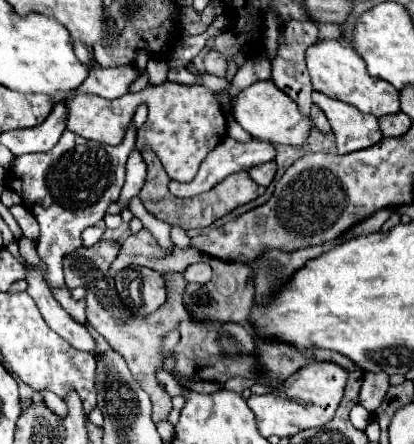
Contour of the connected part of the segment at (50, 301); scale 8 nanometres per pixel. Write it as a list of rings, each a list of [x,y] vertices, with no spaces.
[[[26,265],[28,269],[28,289],[26,293],[36,301],[44,321],[48,323],[48,327],[52,331],[56,331],[62,339],[66,339],[72,347],[80,349],[80,351],[90,351],[94,347],[94,339],[90,337],[90,333],[86,331],[84,325],[80,325],[78,321],[74,321],[60,305],[58,301],[52,297],[48,285],[44,285],[44,277],[40,277],[40,273],[34,271],[32,265]]]

